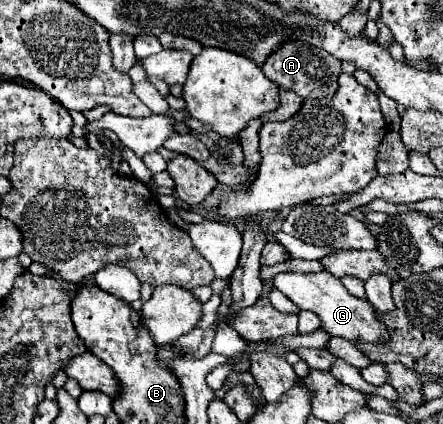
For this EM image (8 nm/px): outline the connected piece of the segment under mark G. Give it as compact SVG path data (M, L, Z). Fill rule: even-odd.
M320 271L320 273L278 273L272 279L272 283L296 307L316 313L322 321L322 329L330 337L342 337L350 343L376 343L376 345L390 341L388 329L376 317L376 311L370 305L370 301L350 295L348 289L342 285L342 281L336 279L328 271Z

